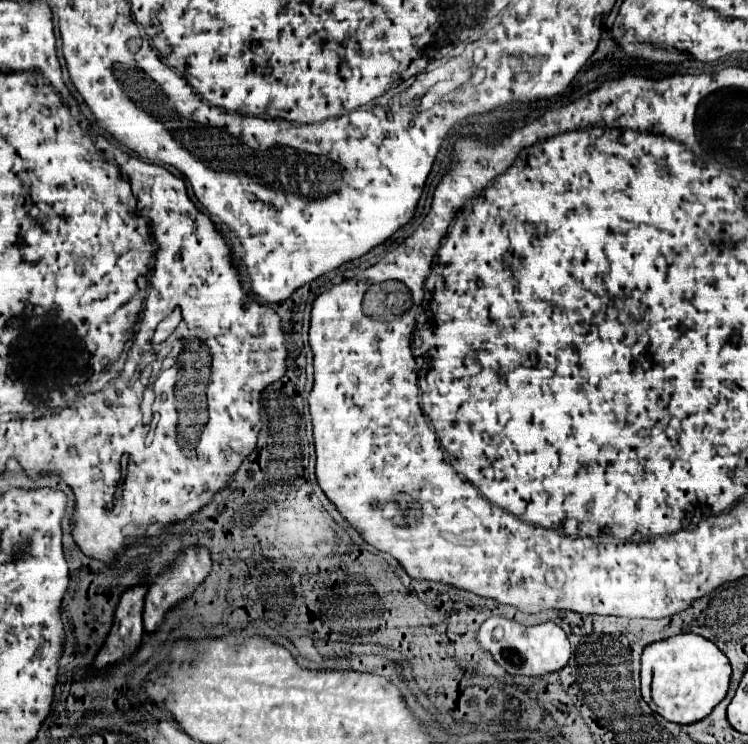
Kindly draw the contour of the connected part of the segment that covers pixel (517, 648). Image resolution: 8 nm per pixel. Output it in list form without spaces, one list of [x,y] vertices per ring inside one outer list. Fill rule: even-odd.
[[[494,615],[486,619],[480,629],[476,631],[476,641],[482,651],[488,651],[494,661],[508,673],[508,675],[524,675],[524,677],[544,677],[546,673],[560,671],[570,661],[570,641],[562,627],[556,623],[542,623],[534,627],[524,627],[516,621],[504,619]]]

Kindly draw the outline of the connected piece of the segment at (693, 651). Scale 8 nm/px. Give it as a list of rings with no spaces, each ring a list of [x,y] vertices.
[[[682,633],[652,643],[642,653],[642,697],[652,711],[678,725],[698,723],[708,717],[726,697],[730,675],[732,667],[728,659],[714,643],[694,633]]]

